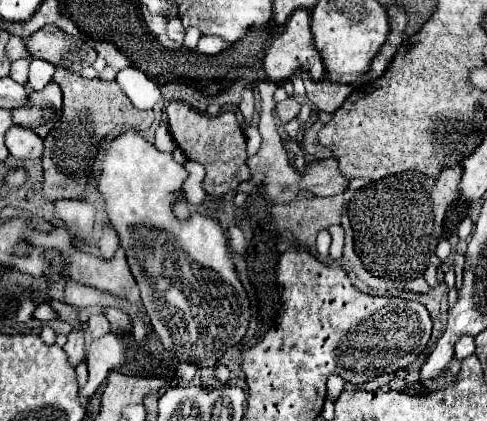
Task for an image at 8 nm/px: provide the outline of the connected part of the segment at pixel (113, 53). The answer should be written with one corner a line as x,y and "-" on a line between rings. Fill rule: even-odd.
96,41
94,49
100,57
107,61
107,65
113,67
115,71
129,67
129,59
113,43

